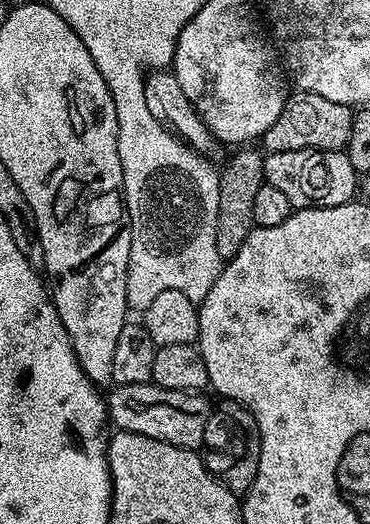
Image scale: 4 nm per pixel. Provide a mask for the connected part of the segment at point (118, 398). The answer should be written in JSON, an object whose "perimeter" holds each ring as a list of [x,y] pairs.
{"perimeter":[[[148,383],[148,384],[118,384],[112,389],[113,393],[108,393],[107,396],[107,407],[109,410],[109,419],[111,421],[112,427],[114,429],[120,430],[122,432],[134,432],[135,434],[143,434],[147,438],[155,438],[159,442],[167,442],[171,446],[179,446],[180,448],[192,448],[194,450],[200,449],[206,443],[205,429],[209,426],[209,417],[211,415],[211,407],[209,408],[208,395],[202,394],[200,392],[184,392],[183,390],[167,390],[166,388],[159,387],[158,384]]]}

